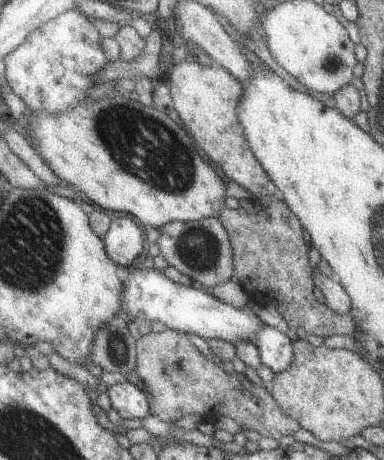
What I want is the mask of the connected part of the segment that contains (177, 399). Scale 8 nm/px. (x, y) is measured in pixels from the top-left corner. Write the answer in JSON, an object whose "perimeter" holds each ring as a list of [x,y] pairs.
{"perimeter":[[[168,328],[163,333],[151,332],[137,340],[138,367],[136,375],[146,385],[153,407],[151,416],[166,423],[180,421],[186,415],[198,413],[196,399],[210,399],[208,405],[222,417],[236,421],[242,429],[258,432],[262,437],[278,440],[293,435],[300,429],[298,421],[287,414],[274,400],[264,383],[256,385],[244,373],[228,373],[222,365],[216,365],[192,343],[187,332]]]}

